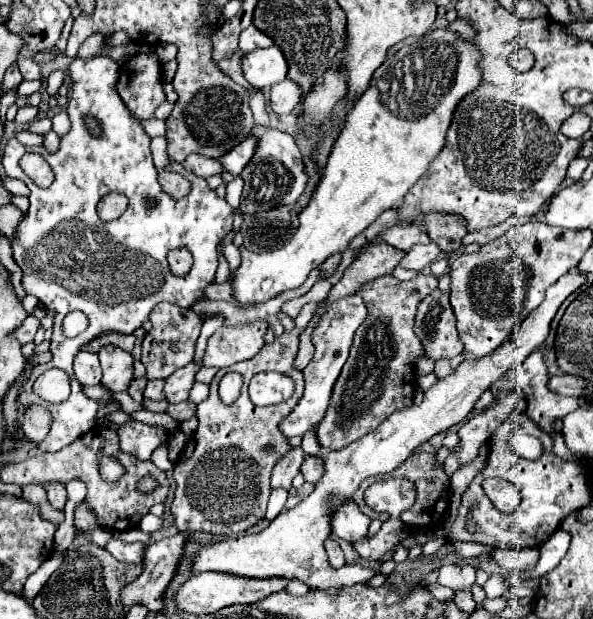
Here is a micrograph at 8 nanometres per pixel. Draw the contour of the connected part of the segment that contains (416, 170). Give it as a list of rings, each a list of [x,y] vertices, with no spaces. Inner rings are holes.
[[[437,28],[421,40],[403,46],[399,52],[395,52],[395,56],[387,58],[385,64],[375,70],[369,88],[347,112],[345,126],[327,158],[323,178],[309,204],[301,210],[299,228],[293,238],[287,240],[279,250],[261,254],[249,250],[241,252],[241,266],[237,268],[233,280],[235,302],[261,304],[287,288],[301,286],[313,268],[321,266],[327,256],[339,254],[343,248],[347,248],[349,240],[361,234],[381,212],[397,208],[411,186],[429,170],[429,164],[441,152],[443,144],[447,144],[447,128],[451,126],[451,116],[459,100],[479,88],[483,80],[479,60],[479,48],[475,48],[471,40],[463,40],[461,36],[455,38],[449,28]]]

